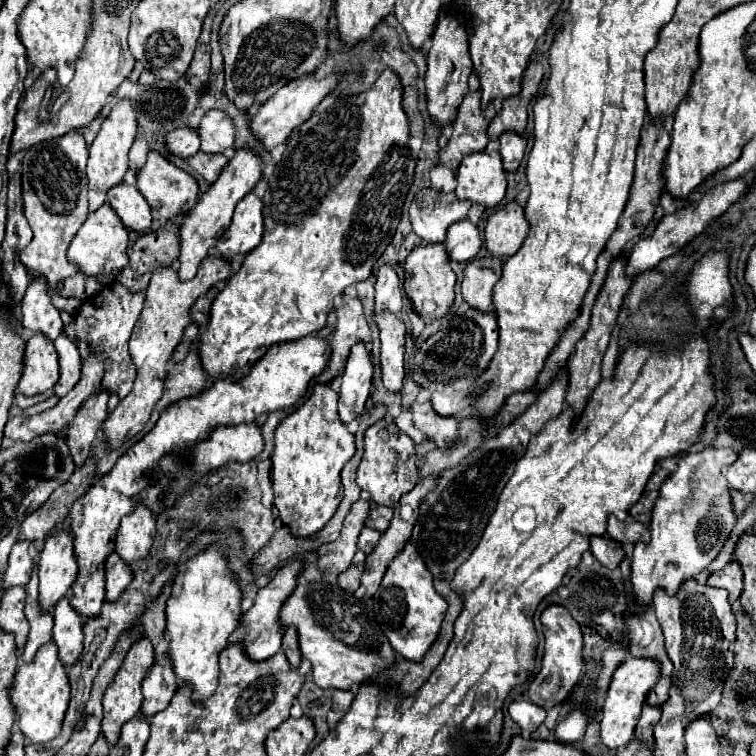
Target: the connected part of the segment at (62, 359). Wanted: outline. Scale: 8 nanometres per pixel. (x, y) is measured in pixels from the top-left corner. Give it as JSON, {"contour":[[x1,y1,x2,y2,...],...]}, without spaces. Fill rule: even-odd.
{"contour":[[61,332,57,340,53,340,57,356,59,356,59,380,55,384,55,394,65,396,81,378,81,356,77,346]]}

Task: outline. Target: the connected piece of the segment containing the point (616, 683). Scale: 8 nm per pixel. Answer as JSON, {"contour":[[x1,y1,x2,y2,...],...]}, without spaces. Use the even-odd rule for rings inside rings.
{"contour":[[627,658,613,674,611,684,607,688,607,698,605,698,605,706,603,706,603,714,601,714,601,742,611,748,611,750,619,750,623,746,629,744,629,740,633,738,637,720,641,716,641,708,647,700,647,692,655,686,659,676,659,664,655,660,649,658]]}

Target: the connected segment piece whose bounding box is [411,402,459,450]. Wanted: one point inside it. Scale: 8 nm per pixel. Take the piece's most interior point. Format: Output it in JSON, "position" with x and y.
{"position":[443,431]}

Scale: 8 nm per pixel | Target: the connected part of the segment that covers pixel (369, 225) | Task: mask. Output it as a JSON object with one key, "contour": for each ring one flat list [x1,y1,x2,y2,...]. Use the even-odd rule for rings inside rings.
{"contour":[[389,68,377,78,375,86,369,92,363,92,355,98,345,98,345,100,335,100,335,104,331,108,327,108,321,114,313,114,305,124,301,124,295,130,295,136,289,136,287,140,287,148,281,156,281,162,275,166,273,174,269,176,269,194,263,196,263,220,265,220,265,230,263,230,263,240,257,248,253,248,245,260,241,262,241,268,237,274,233,274,225,288,217,294,211,312,209,312,209,324,207,328,203,328,203,332,199,334,199,360,201,366,205,370,207,380,217,380,217,378,243,378,251,366,269,350,271,344,277,342,289,342,289,340,297,340,303,338,307,334,319,332,325,324,327,324,327,316,329,310,333,308,333,300,335,296,339,296,349,284,357,284,365,278,369,278,373,264,379,260,379,256,385,252,385,248,389,246,389,242,393,240,393,234,397,230,397,224,401,220,401,208,407,196,407,190,413,184,413,172,415,172,415,158,411,156,409,148,407,148,407,140,409,140,409,122,407,116,401,108,401,84,395,72,391,72]]}

